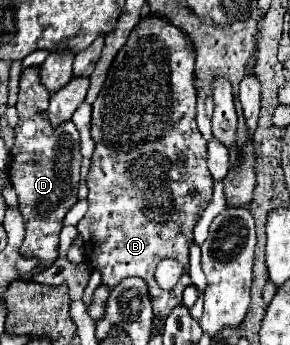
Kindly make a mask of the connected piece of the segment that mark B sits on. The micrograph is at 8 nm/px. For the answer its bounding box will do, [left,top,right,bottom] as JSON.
[78,16,214,320]

